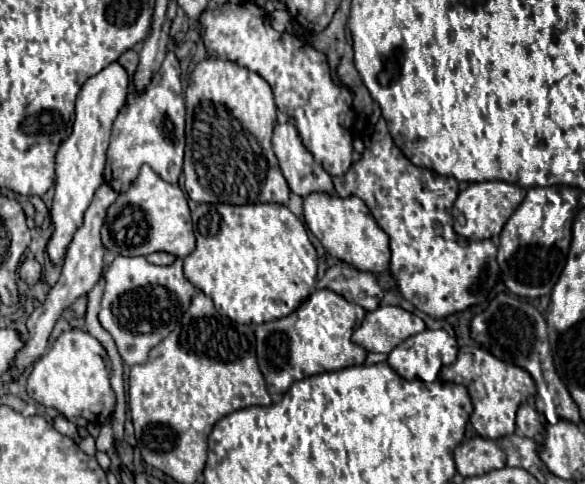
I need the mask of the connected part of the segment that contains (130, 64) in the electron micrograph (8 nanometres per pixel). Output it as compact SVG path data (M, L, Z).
M128 49L124 55L120 55L118 63L126 69L126 73L128 73L130 79L132 79L134 73L136 73L136 67L138 67L138 53L136 53L134 49Z

